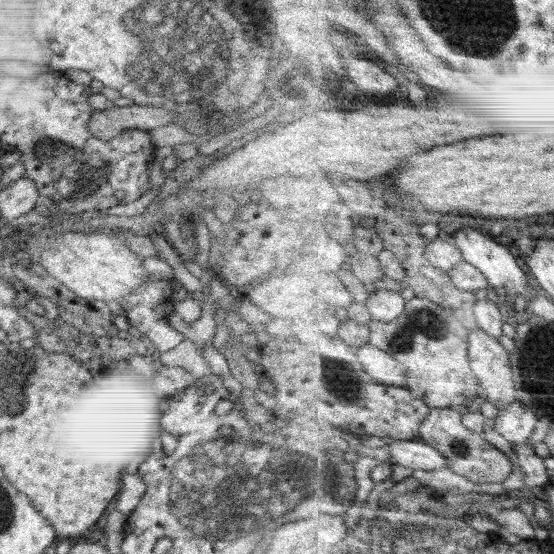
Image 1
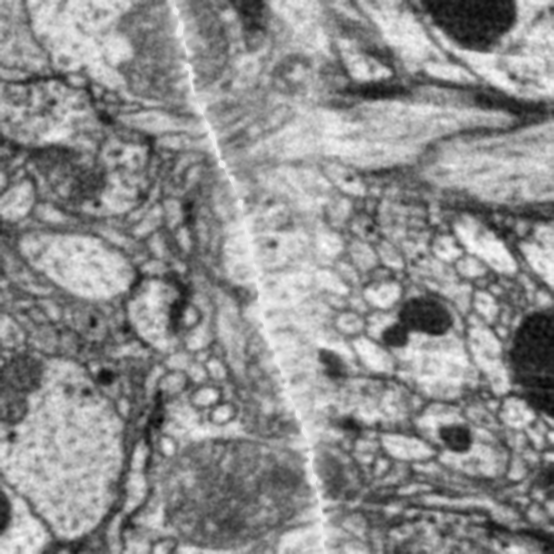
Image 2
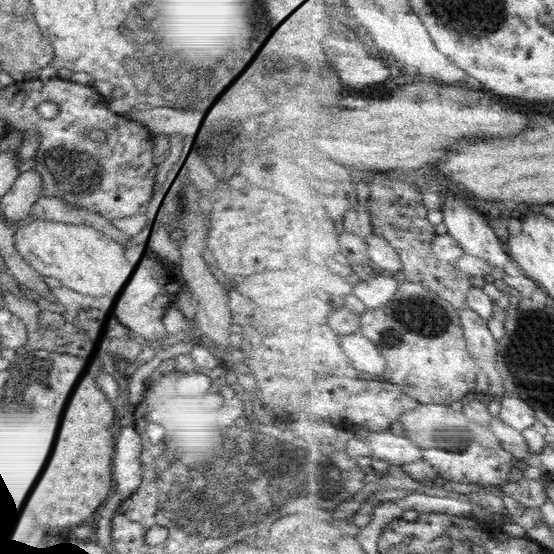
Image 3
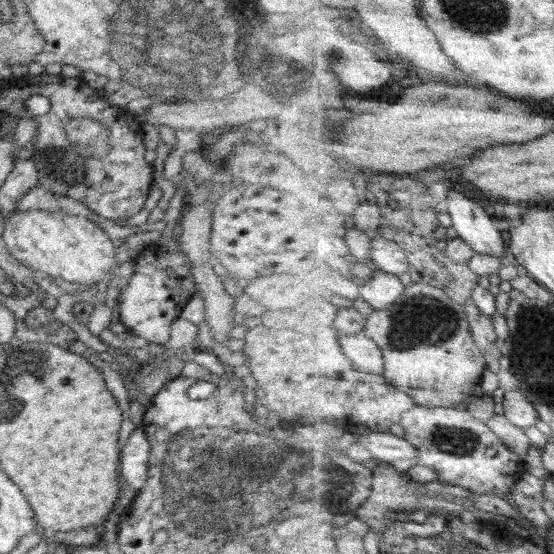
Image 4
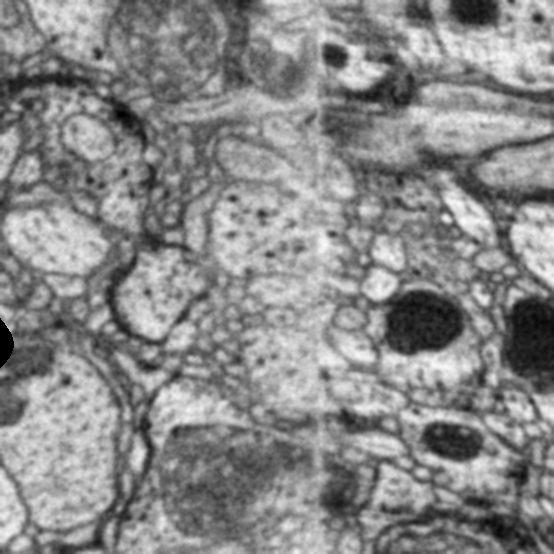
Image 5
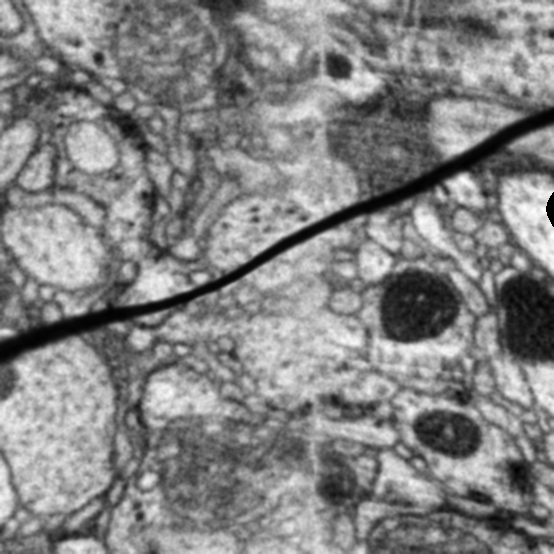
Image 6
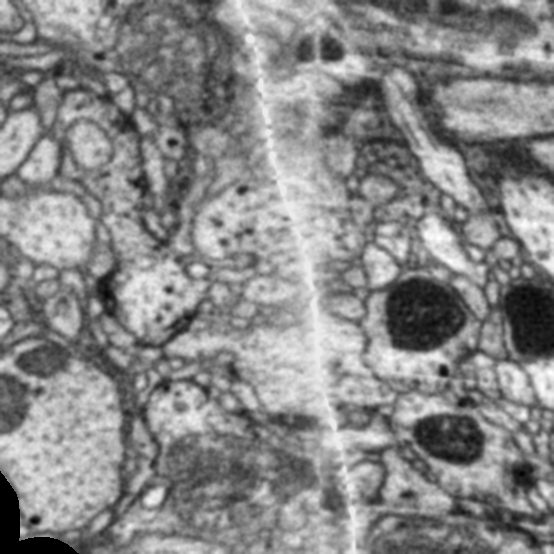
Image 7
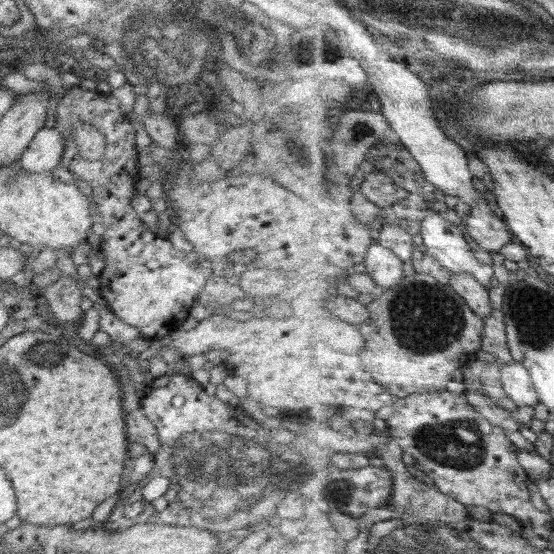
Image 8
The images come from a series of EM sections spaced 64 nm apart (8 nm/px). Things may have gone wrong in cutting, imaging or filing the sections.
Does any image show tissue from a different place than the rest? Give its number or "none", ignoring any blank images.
none

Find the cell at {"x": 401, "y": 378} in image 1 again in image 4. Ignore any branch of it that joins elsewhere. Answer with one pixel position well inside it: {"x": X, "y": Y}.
{"x": 362, "y": 350}

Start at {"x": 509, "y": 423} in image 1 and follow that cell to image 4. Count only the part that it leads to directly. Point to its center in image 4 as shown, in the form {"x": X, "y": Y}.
{"x": 520, "y": 409}

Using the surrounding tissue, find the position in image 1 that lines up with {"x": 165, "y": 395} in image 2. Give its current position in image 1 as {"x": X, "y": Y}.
{"x": 163, "y": 389}

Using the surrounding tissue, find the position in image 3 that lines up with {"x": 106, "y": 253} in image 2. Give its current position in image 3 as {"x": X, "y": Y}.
{"x": 112, "y": 252}

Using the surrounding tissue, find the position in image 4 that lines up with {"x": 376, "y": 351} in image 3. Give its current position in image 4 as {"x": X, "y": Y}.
{"x": 382, "y": 355}

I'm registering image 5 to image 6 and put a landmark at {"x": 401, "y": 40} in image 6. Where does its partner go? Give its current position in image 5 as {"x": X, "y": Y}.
{"x": 397, "y": 30}

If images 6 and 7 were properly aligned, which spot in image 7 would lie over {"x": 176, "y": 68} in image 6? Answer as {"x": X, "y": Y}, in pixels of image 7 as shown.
{"x": 173, "y": 62}

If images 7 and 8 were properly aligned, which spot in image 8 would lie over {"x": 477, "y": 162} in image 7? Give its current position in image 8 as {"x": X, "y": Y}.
{"x": 478, "y": 167}

